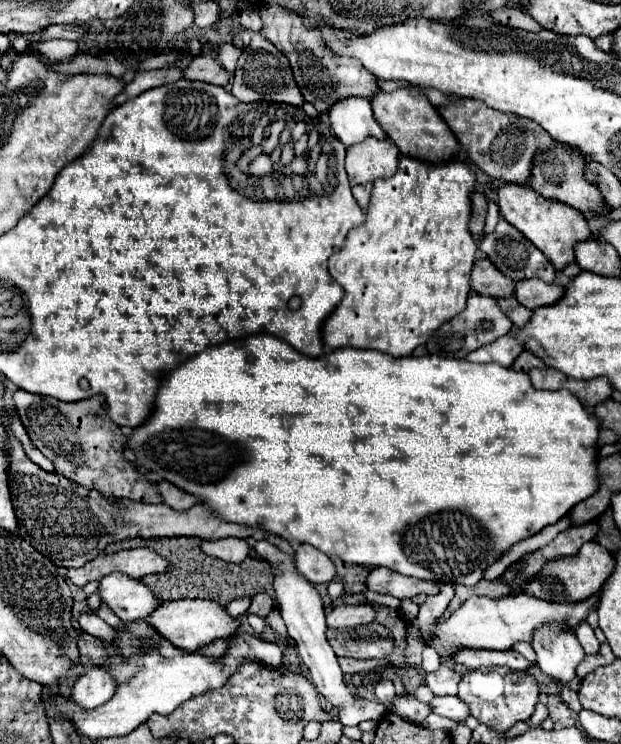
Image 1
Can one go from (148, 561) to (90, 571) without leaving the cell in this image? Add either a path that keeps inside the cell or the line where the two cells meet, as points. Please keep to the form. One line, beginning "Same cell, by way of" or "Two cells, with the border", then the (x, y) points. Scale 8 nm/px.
Same cell, by way of (118, 566)

